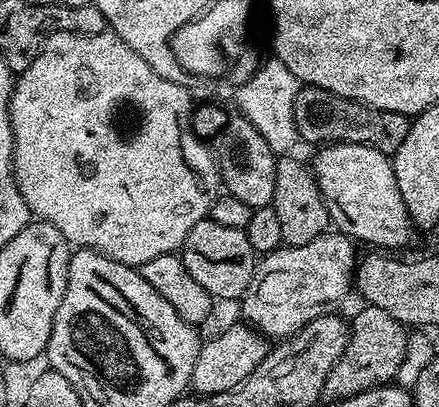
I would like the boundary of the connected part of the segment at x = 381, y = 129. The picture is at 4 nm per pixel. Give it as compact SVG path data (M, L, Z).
M301 86L298 94L294 94L294 126L296 135L301 141L315 146L326 144L361 144L374 150L391 154L402 146L408 133L409 117L371 108L350 98L342 98L330 90Z

